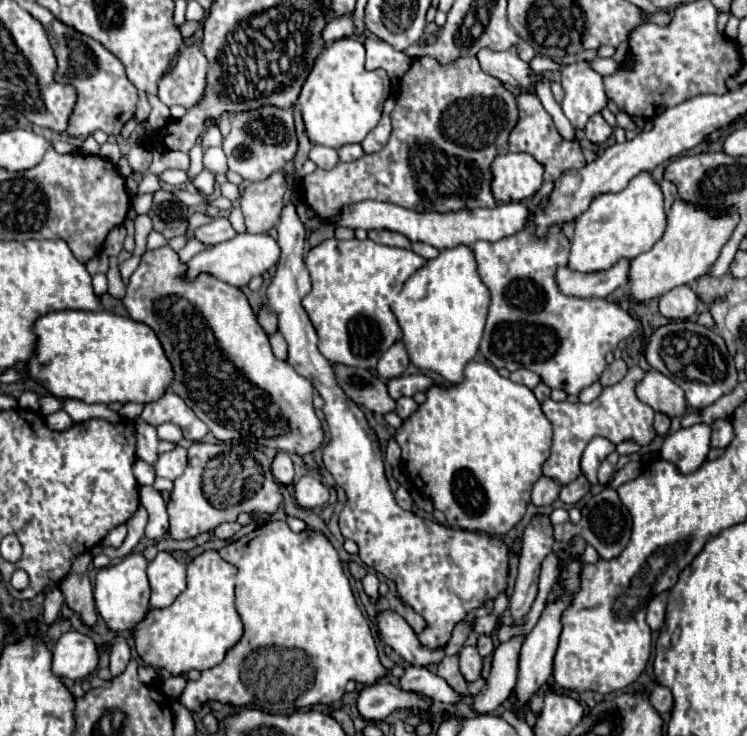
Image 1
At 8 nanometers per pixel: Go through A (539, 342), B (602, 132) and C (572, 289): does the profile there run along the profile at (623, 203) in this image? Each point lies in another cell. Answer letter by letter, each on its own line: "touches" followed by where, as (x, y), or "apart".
A: touches (569, 253)
B: apart
C: touches (600, 269)

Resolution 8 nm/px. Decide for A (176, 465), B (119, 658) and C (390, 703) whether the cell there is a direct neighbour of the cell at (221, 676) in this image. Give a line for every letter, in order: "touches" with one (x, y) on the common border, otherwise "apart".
A: apart
B: apart
C: touches (372, 683)

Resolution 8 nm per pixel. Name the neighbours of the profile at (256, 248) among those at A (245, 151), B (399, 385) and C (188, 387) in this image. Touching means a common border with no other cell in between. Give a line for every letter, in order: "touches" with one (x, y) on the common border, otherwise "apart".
A: apart
B: apart
C: touches (209, 275)

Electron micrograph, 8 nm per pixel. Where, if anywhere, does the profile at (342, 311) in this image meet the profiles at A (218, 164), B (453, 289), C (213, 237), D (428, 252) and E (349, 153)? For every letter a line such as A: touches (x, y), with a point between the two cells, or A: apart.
A: apart
B: touches (395, 295)
C: apart
D: touches (418, 255)
E: apart

